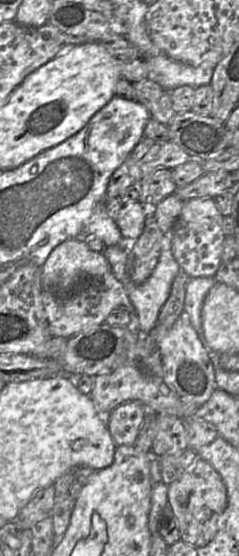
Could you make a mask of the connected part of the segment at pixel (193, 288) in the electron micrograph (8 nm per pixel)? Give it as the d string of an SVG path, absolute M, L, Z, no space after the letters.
M214 277L189 278L186 284L184 312L204 345L206 343L203 335L201 311L204 300L214 284Z

